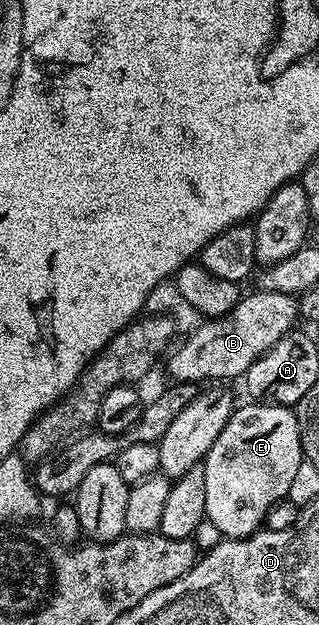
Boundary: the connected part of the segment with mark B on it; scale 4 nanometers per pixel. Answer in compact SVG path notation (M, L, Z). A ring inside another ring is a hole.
M260 289L254 290L254 295L246 294L231 309L231 313L220 315L217 319L205 319L201 324L178 345L172 348L173 356L169 359L169 371L178 383L204 384L206 381L229 381L225 379L240 380L245 374L245 370L251 366L260 355L270 351L279 340L294 330L299 319L299 303L292 295L283 293L271 293Z

